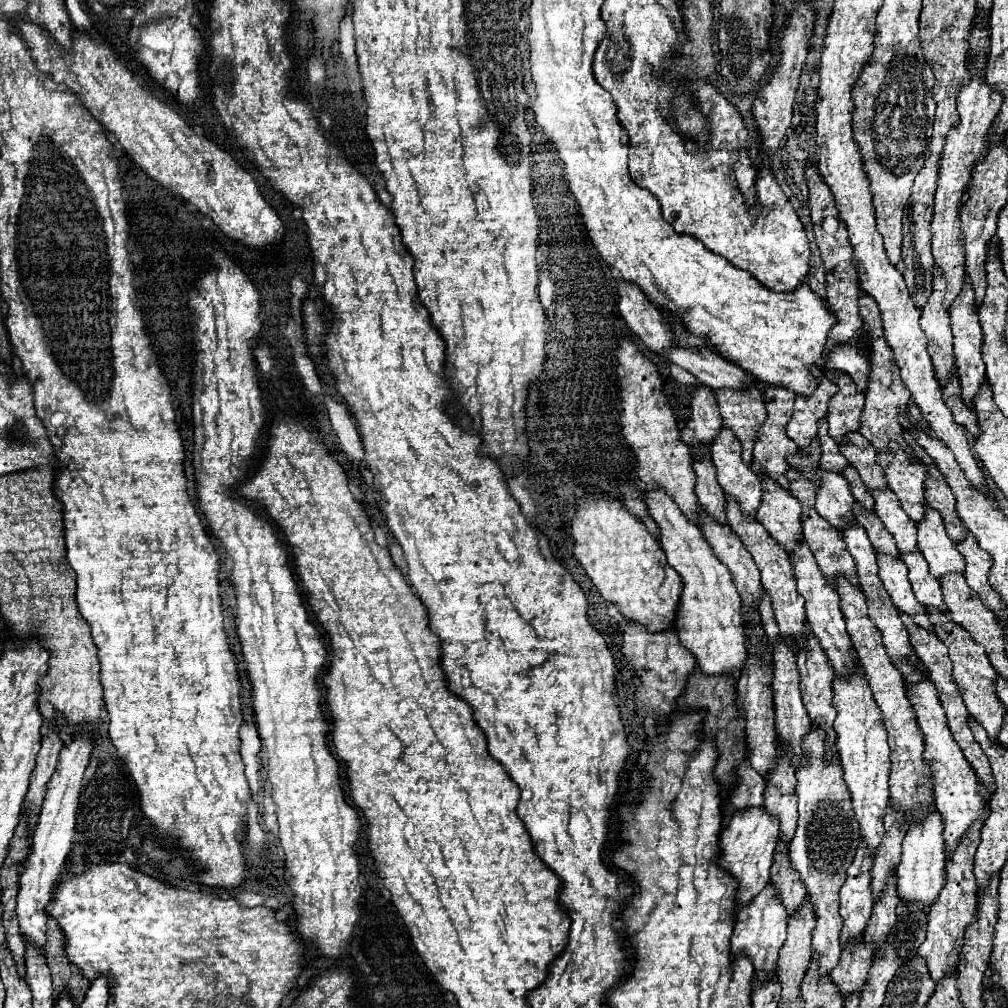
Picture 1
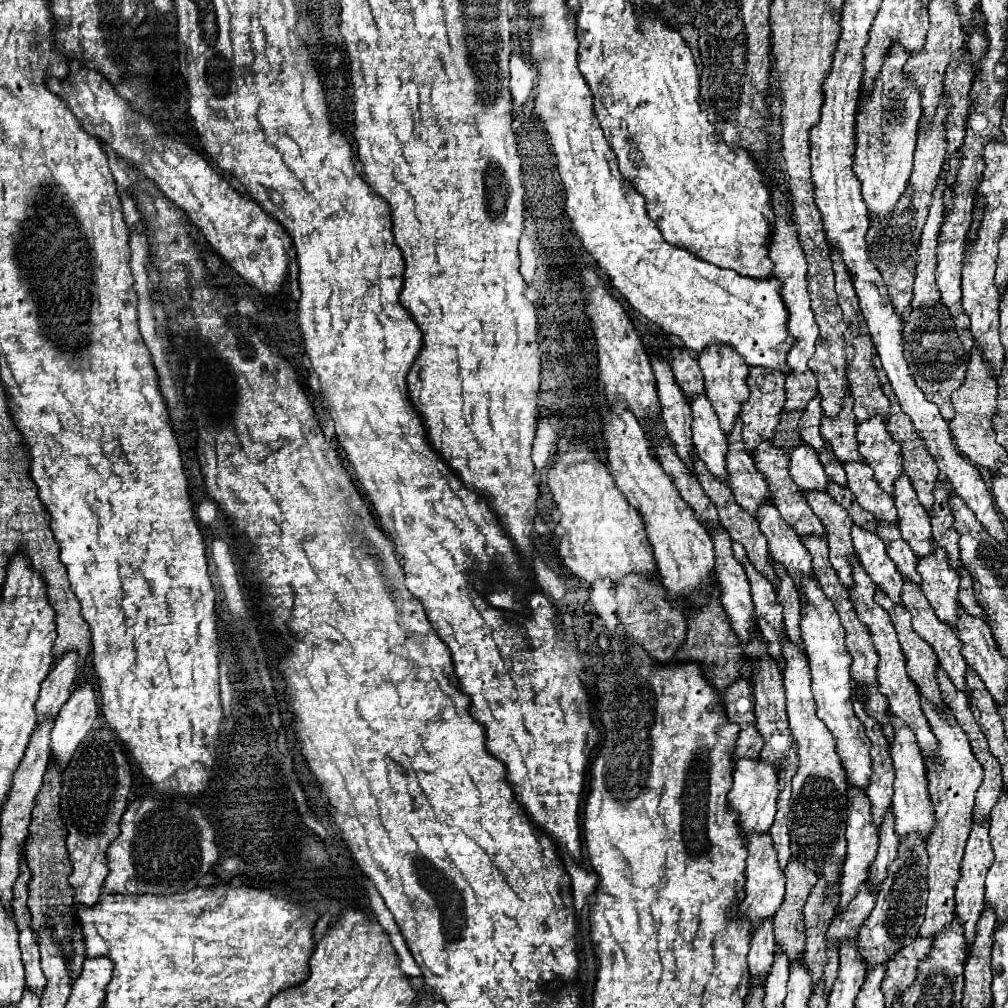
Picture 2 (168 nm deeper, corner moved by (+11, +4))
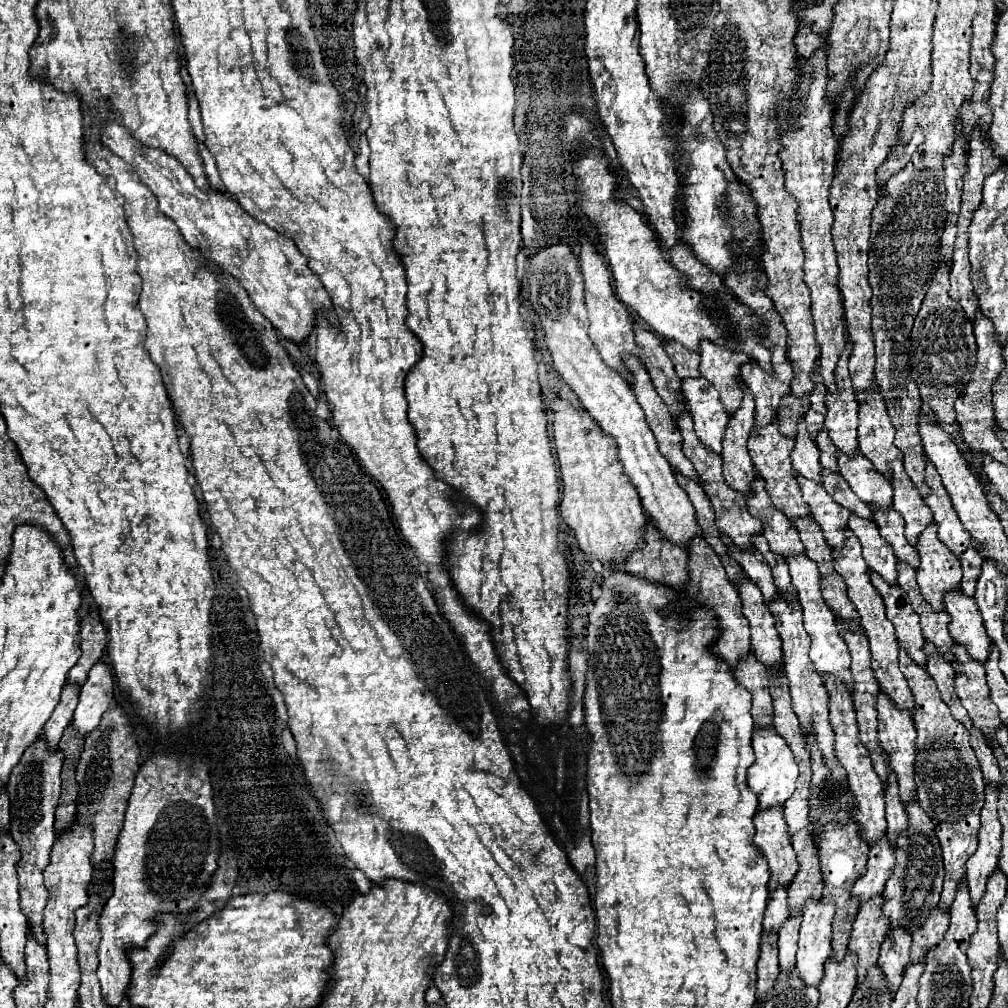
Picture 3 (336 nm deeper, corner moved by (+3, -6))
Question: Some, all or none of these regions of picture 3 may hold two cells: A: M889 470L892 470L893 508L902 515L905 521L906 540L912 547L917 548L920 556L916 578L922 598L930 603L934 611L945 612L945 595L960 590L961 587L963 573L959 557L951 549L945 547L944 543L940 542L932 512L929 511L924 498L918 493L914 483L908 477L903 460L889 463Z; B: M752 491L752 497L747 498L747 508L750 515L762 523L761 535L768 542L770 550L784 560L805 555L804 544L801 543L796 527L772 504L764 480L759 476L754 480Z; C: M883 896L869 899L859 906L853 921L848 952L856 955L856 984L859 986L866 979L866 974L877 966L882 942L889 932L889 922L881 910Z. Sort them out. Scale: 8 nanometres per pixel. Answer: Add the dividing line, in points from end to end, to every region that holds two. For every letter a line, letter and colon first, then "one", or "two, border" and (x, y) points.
A: two, border (933, 523), (927, 526), (917, 537), (916, 547)
B: one
C: one

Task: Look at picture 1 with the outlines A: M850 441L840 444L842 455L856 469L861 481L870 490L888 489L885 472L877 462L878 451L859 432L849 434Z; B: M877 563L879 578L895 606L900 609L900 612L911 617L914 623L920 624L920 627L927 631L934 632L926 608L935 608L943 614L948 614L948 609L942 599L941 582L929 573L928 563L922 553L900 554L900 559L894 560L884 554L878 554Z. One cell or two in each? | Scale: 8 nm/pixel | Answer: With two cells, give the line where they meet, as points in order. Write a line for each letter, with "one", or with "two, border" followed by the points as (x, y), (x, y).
A: one
B: two, border (899, 559), (904, 562), (907, 568), (907, 578), (914, 597), (926, 607)

